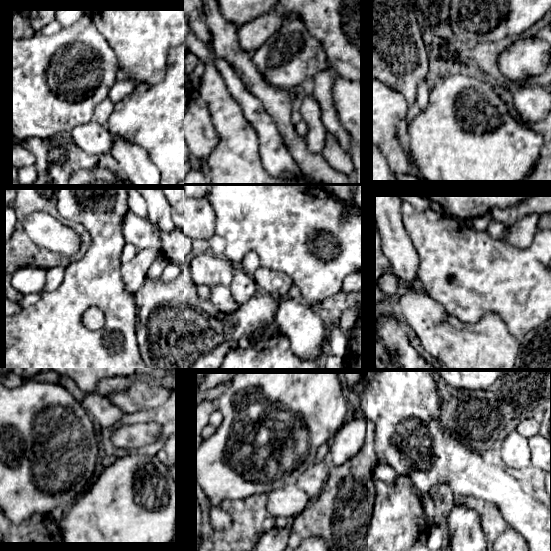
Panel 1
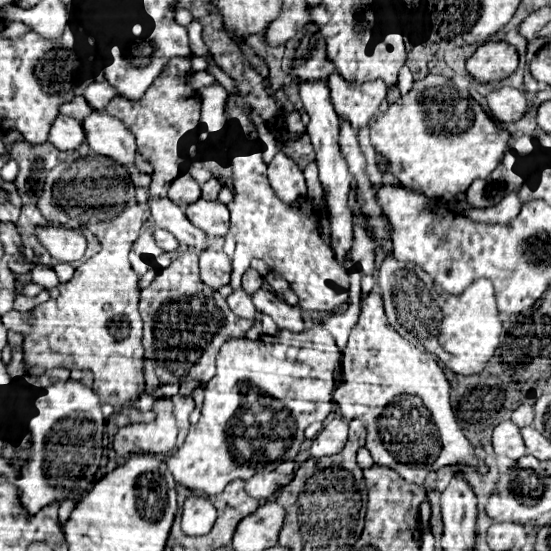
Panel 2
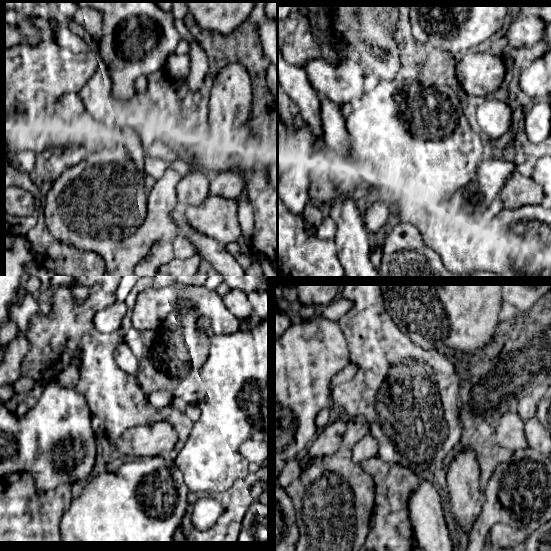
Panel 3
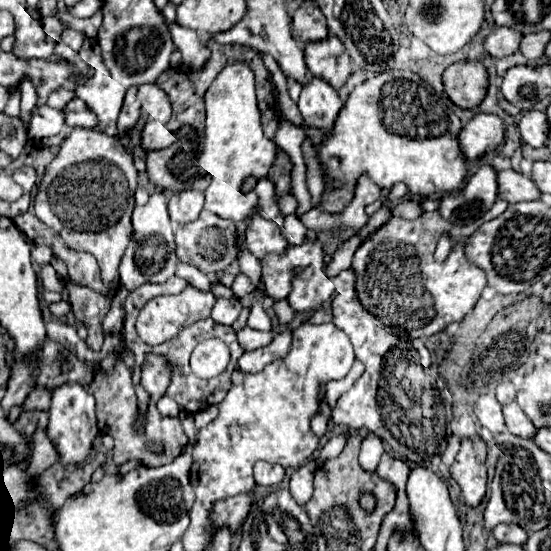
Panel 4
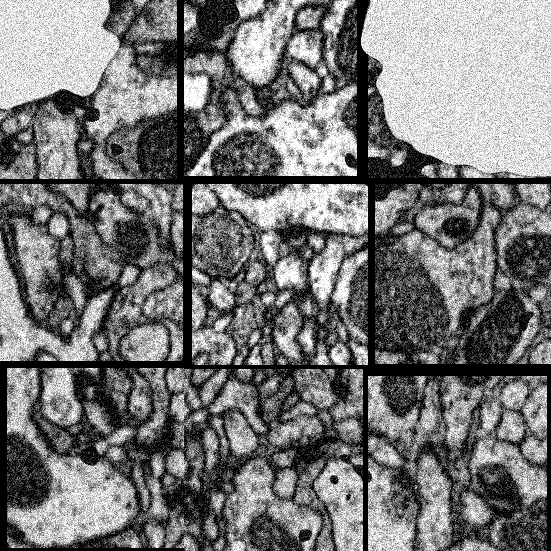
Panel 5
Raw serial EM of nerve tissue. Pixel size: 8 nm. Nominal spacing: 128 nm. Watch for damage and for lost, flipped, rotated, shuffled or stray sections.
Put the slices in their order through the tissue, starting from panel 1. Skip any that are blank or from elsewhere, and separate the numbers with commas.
1, 2, 3, 4, 5

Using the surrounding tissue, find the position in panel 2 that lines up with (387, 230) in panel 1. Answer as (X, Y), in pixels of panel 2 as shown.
(368, 220)

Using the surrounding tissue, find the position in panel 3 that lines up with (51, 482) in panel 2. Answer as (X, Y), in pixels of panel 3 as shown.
(54, 487)

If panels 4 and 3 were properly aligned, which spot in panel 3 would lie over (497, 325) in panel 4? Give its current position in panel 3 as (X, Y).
(518, 335)

